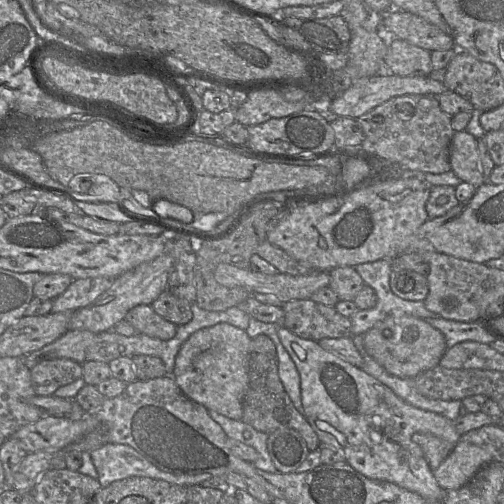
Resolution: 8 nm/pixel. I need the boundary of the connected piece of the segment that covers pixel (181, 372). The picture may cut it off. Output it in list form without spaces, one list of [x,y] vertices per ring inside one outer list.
[[[218,323],[193,333],[175,358],[173,378],[181,391],[207,410],[241,420],[243,399],[248,388],[249,353],[252,338],[243,329]]]

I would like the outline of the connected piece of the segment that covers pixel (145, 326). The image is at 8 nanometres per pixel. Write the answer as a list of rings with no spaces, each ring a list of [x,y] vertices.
[[[140,304],[131,308],[124,319],[130,323],[137,333],[168,341],[177,332],[178,326],[157,314],[151,305]]]

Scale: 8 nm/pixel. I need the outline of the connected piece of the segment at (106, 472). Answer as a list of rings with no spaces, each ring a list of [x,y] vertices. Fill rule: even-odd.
[[[105,443],[90,452],[97,471],[97,480],[102,487],[128,477],[149,477],[172,484],[193,486],[201,485],[189,476],[175,476],[157,468],[142,454],[126,444]]]

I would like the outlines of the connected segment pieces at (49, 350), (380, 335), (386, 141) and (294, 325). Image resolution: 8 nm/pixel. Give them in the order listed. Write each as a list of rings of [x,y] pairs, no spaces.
[[[68,330],[50,344],[22,357],[23,361],[29,369],[42,360],[54,358],[71,359],[82,364],[86,361],[86,350],[95,335],[89,330]]]
[[[389,315],[364,334],[366,352],[389,374],[399,378],[415,378],[439,365],[447,350],[445,336],[425,319],[404,315]]]
[[[437,96],[393,97],[356,120],[364,133],[358,155],[390,162],[405,172],[414,174],[441,174],[451,171],[450,143],[455,131],[451,116],[440,108]]]
[[[312,299],[291,300],[282,304],[283,326],[295,335],[314,341],[323,338],[352,336],[351,319],[341,315],[334,307]]]

